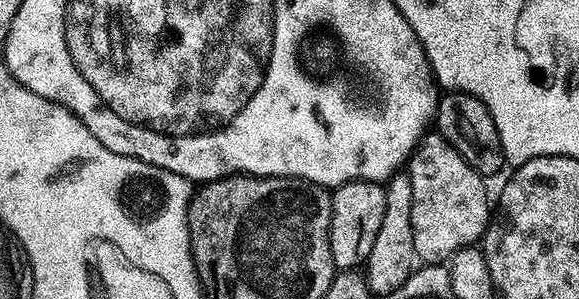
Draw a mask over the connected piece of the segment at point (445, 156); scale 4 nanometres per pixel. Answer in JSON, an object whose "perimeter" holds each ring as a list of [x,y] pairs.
{"perimeter":[[[436,130],[427,131],[426,135],[419,140],[418,147],[410,153],[408,171],[410,174],[410,181],[412,182],[412,214],[410,215],[412,218],[412,242],[416,246],[418,260],[421,261],[423,265],[442,264],[443,262],[449,261],[450,257],[456,254],[456,250],[477,245],[482,237],[486,235],[486,228],[489,226],[492,219],[492,196],[486,193],[487,181],[481,174],[476,170],[472,170],[472,166],[468,166],[468,162],[464,162],[462,155],[460,155],[460,153],[458,153]]]}

